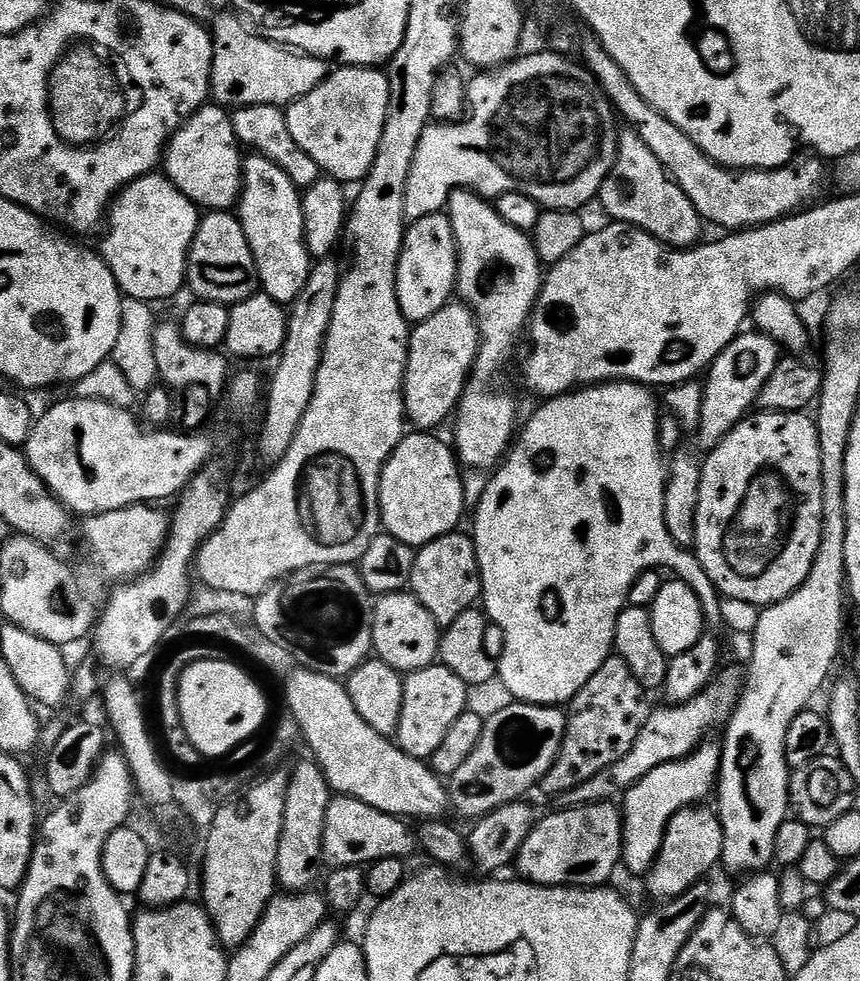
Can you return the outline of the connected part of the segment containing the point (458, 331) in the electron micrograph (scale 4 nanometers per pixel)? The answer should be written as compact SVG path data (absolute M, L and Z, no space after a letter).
M450 302L438 314L423 320L411 329L408 337L408 361L404 371L404 414L409 425L416 430L436 430L444 419L451 417L464 396L476 355L480 349L480 327L476 325L476 315L463 302Z

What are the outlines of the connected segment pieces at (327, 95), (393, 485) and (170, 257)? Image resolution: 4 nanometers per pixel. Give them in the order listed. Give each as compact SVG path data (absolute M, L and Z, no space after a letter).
M340 66L337 72L328 72L317 88L310 90L301 100L287 105L286 115L290 134L294 134L294 142L318 162L321 173L341 182L347 180L363 181L370 166L374 162L374 154L378 150L378 142L382 138L382 130L386 126L386 110L390 102L387 75L376 66Z
M436 434L405 435L380 473L383 531L419 550L439 536L457 531L464 511L464 477L455 451L449 445L447 448Z
M149 174L132 180L115 197L106 216L108 233L102 255L114 274L121 293L147 302L168 300L186 284L188 251L198 230L202 212L163 174Z

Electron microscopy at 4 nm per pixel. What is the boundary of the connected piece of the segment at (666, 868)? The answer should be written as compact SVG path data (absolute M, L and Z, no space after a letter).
M708 806L683 808L678 814L674 814L664 831L664 840L660 844L656 862L646 876L648 892L653 896L653 901L673 900L686 890L697 887L703 881L700 879L715 864L721 863L723 841L719 815L713 809L711 812Z

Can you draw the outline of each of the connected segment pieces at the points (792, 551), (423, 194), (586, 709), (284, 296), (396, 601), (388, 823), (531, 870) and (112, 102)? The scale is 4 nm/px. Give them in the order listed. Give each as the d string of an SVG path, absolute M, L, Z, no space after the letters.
M760 410L755 414L749 414L741 420L730 434L712 451L707 453L700 469L700 489L698 490L698 510L696 511L696 538L694 541L694 555L706 570L710 582L714 582L716 591L721 597L741 599L757 606L776 604L779 600L785 600L810 574L814 566L814 558L818 554L818 546L822 538L822 462L818 450L818 430L815 419L803 411L782 412L779 410Z
M543 50L544 52L532 52L529 56L521 55L515 60L508 61L507 64L495 69L484 70L473 80L469 79L466 84L466 108L468 120L461 119L459 122L432 122L422 134L422 138L416 147L414 162L410 170L410 178L406 182L406 202L404 203L404 219L411 222L421 220L427 216L434 216L443 213L448 207L448 197L453 190L471 190L479 192L485 198L495 198L503 192L521 192L534 202L538 202L541 209L561 209L580 210L583 204L588 204L597 199L600 195L600 187L606 178L606 174L611 170L613 162L616 161L616 145L618 143L618 116L612 104L608 101L608 96L600 88L599 82L590 75L583 63L569 58L567 55Z
M611 655L606 662L578 690L576 697L566 708L567 722L564 730L564 741L560 747L554 766L539 782L539 791L544 791L552 798L559 798L574 786L582 786L582 782L590 782L598 770L606 770L606 766L614 766L618 758L626 758L630 754L630 746L642 734L642 726L650 711L650 703L646 690L634 678L630 666L618 655Z
M255 154L249 155L243 161L244 165L244 183L242 185L242 191L238 201L238 219L242 230L246 234L246 242L250 246L250 250L254 254L254 262L256 263L256 279L259 287L269 296L274 298L274 302L290 306L298 298L298 294L302 294L302 286L306 286L306 278L312 273L312 266L314 263L313 257L308 254L308 247L304 241L304 219L302 218L302 206L304 201L302 199L301 189L294 186L294 182L290 182L290 178L286 178L286 174L282 174L282 170L278 170L278 166L274 166L274 162L270 162L270 158L265 156L257 156Z
M411 591L391 592L379 597L372 610L372 646L375 655L401 674L437 663L442 629Z
M333 795L324 823L323 863L332 868L345 868L367 866L373 860L408 858L412 851L417 851L418 841L413 829L404 824L407 823L401 817L386 814L358 798Z
M615 803L581 804L579 808L555 810L549 816L541 815L532 825L526 842L514 861L519 879L530 884L544 884L548 888L571 886L573 888L599 888L609 883L608 879L619 869L624 855L624 821L622 812Z
M65 52L48 80L48 112L52 115L56 133L66 144L72 145L75 140L92 140L92 136L100 136L100 132L120 116L120 96L116 96L112 76L108 76L88 52L76 52L76 56Z

